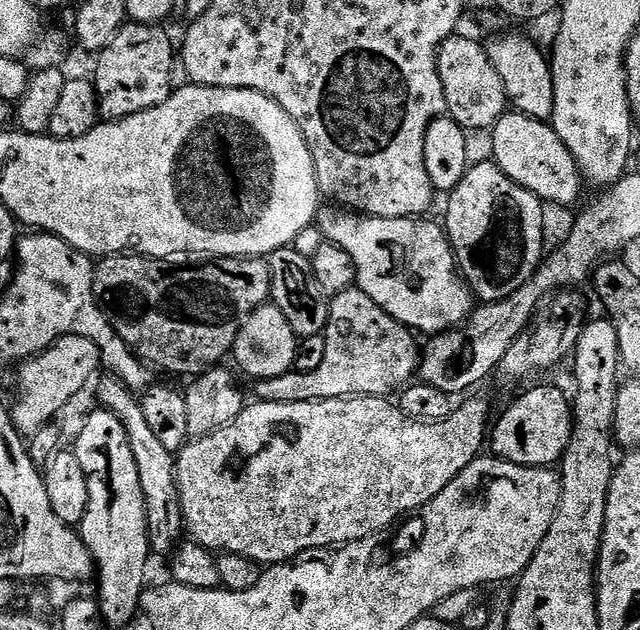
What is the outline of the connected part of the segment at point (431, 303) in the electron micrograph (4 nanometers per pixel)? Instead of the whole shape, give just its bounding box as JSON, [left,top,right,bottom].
[317,206,473,333]

